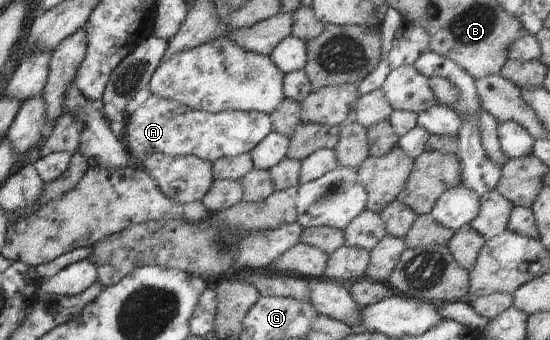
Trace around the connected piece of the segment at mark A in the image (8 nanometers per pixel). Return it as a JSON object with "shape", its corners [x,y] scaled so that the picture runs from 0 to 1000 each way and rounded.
{"shape":[[[275,279],[229,350],[224,403],[247,485],[256,485],[276,450],[311,462],[356,456],[369,474],[389,476],[398,465],[424,468],[455,444],[496,388],[487,335],[467,326],[402,326],[376,332],[347,321],[315,291]]]}

